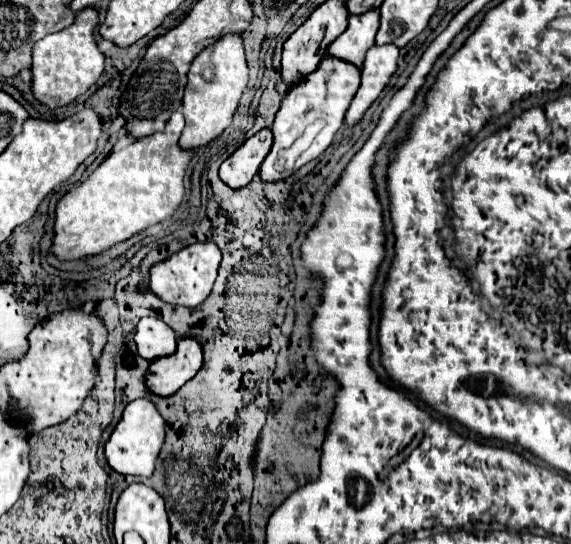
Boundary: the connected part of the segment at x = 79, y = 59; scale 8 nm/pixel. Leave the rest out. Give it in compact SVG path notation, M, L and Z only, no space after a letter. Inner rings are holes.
M91 6L83 8L69 28L49 34L33 46L33 94L39 102L49 108L65 106L85 94L89 86L99 80L105 70L105 54L95 40L97 24L99 12Z

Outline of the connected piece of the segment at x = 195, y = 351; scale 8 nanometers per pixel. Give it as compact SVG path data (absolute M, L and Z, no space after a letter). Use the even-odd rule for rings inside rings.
M179 338L175 354L157 358L147 372L147 388L159 396L175 394L203 364L203 350L197 338Z

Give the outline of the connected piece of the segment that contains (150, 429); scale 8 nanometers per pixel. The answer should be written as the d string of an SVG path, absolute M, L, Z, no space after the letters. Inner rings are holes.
M139 398L125 406L119 424L115 426L111 438L105 444L105 458L109 466L119 474L151 476L155 470L157 456L165 442L165 420L151 400Z

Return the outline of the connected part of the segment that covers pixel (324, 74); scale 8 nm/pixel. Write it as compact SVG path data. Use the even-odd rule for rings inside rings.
M325 54L325 58L319 62L317 70L313 70L311 74L303 76L303 80L299 80L297 84L289 86L283 100L281 100L281 108L275 116L275 122L271 126L273 130L273 146L271 146L271 152L269 156L265 158L265 162L261 164L259 168L259 176L261 180L265 182L277 182L277 180L285 180L287 176L291 176L295 170L299 170L303 164L315 160L317 156L321 156L327 146L333 142L335 134L339 132L339 128L343 126L343 120L345 120L345 112L349 110L349 104L359 88L359 68L355 64L349 64L341 58L335 58L335 56L329 56ZM317 118L325 118L325 128L317 134L315 142L297 158L297 162L293 166L287 164L285 156L283 156L283 150L291 148L291 144L303 134L303 130L313 124Z

